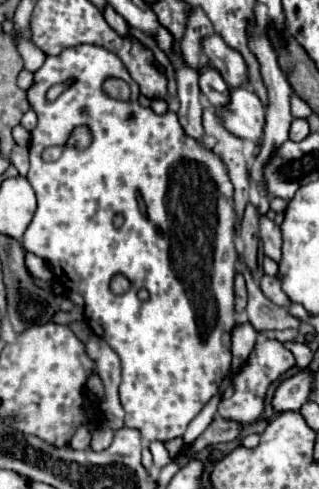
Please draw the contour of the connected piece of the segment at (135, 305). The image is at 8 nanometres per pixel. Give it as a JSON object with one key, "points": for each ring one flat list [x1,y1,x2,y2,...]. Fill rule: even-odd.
{"points":[[77,45,77,47,69,47,59,55,47,55,45,63,33,73,33,85,27,89,27,99,31,109,37,113,39,123,37,127,31,131,31,147,29,147,29,157,31,157,31,167,27,173,27,179,37,195,37,211,33,215,33,221,29,223,25,235,23,235,23,247,31,253,35,253,37,257,45,259,55,275,55,279,69,291,75,291,79,295,83,295,85,299,85,321,87,325,93,329,95,335,99,335,101,339,105,339,109,343,109,347,121,357,121,367,123,367,123,379,119,385,119,399,121,405,125,409,125,427,133,427,141,431,141,437,147,441,167,441,173,437,181,437,187,429,187,425,193,421,193,417,199,415,199,411,211,401,211,397,215,397,219,393,219,387,223,383,223,379,227,377,229,369,231,369,231,343,229,343,229,333,235,325,235,309,233,309,233,277,235,277,235,261,237,261,237,251,235,251,235,229,237,229,237,215,235,215,235,207,233,207,233,185,231,179,227,175,227,167,223,163,223,159,213,153,211,149,207,149,203,143,199,143,197,139,185,135,183,127,177,121,177,115,167,111,165,115,155,115,151,109,141,107,139,101,139,87,137,83,131,79,131,75,127,73,125,65,121,63,121,59,97,45],[109,77,117,77,123,79,131,85,131,99,129,101,117,101,111,99,105,91,103,91,103,83],[65,81,73,81,63,93,61,97,57,97,53,103,45,101,45,93,49,87,57,85,57,83,65,83],[77,125,87,125,93,133,93,141,91,147,87,151,77,151,73,147,63,147,61,145,61,137,69,137,71,129],[59,145,63,147,63,153,57,161,45,163,41,153,43,147,53,147],[115,215,123,217,123,225,117,229,113,227,113,219],[115,275,123,275,131,281,129,291,125,291,123,295,115,295,111,291,111,279],[139,289,147,289,149,291,149,299,141,301,137,299,137,291]]}

